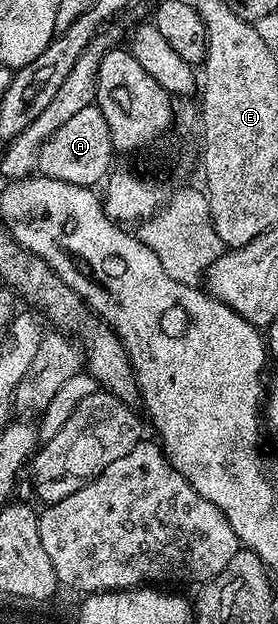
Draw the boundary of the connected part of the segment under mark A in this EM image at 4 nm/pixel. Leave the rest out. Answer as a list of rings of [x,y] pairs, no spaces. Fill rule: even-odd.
[[[94,105],[75,113],[71,121],[59,125],[59,129],[55,129],[51,137],[43,141],[43,145],[37,151],[37,171],[52,179],[96,188],[110,174],[114,166],[113,158],[115,152],[111,141],[111,129],[107,129],[103,113]]]

